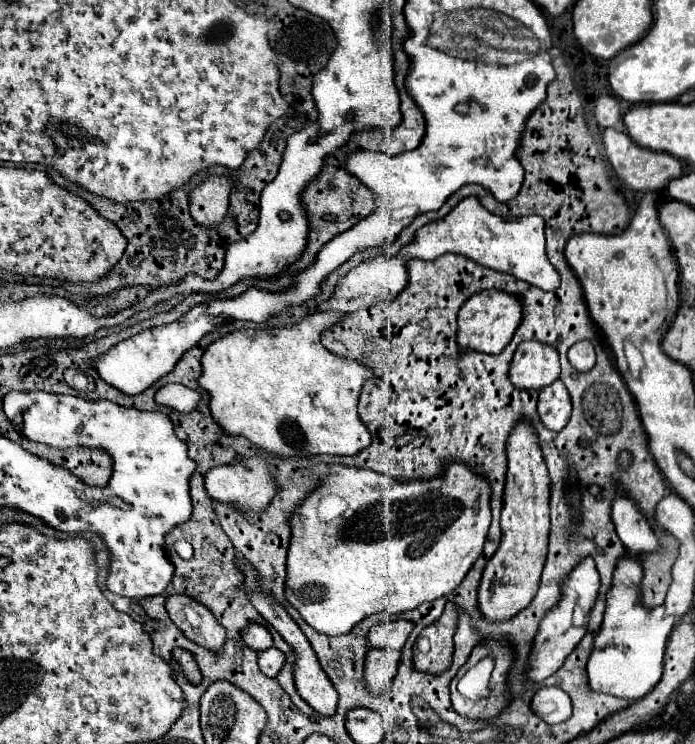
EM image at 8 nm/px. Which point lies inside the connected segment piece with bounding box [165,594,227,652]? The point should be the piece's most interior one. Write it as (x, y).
(193, 619)

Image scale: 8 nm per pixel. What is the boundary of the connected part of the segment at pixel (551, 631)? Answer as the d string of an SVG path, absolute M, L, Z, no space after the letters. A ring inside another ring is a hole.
M583 558L579 562L579 566L569 574L569 578L563 582L561 586L561 592L563 592L563 598L561 602L545 614L543 622L541 622L541 628L539 628L539 634L535 638L535 644L533 644L533 652L531 652L531 660L529 660L529 672L527 672L527 678L529 680L535 680L535 682L541 682L545 680L547 676L555 674L561 664L565 662L565 658L575 650L575 646L581 642L581 638L585 636L587 632L587 624L589 624L589 612L591 608L595 606L595 600L597 600L597 594L599 594L599 572L595 568L595 562L593 558Z

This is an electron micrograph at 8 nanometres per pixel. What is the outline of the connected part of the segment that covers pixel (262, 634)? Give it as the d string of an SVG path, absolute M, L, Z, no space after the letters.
M247 624L241 630L241 638L249 648L253 648L257 652L267 650L267 648L273 646L273 638L271 638L269 630L265 626L261 626L261 624Z

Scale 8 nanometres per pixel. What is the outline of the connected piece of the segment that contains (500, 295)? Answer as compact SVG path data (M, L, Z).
M495 288L477 292L459 310L459 332L457 332L459 348L461 350L473 348L485 354L499 354L511 342L521 320L523 320L523 306L517 296Z

